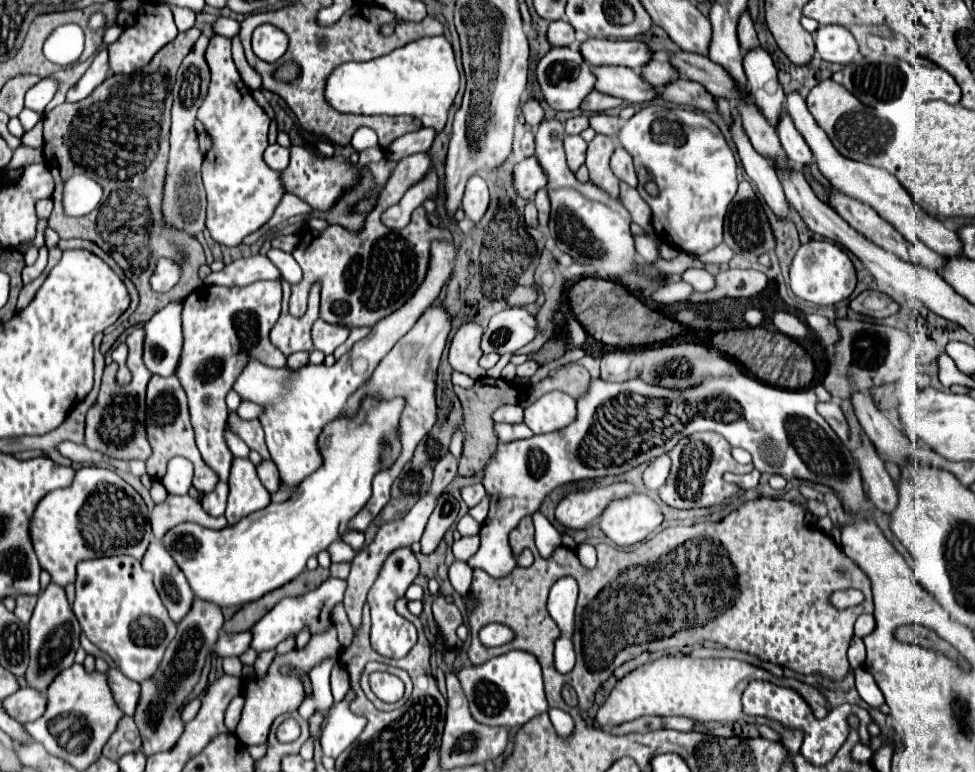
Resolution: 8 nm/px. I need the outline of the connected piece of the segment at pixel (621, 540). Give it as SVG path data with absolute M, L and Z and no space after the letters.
M632 494L624 500L614 500L604 514L600 516L600 528L602 532L616 544L616 546L634 546L642 540L646 540L648 534L652 534L662 524L662 512L658 504L648 494Z

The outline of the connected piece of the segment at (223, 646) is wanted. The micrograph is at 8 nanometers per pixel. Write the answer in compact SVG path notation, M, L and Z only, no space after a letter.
M238 632L238 634L220 634L216 642L218 656L240 656L250 648L252 632Z

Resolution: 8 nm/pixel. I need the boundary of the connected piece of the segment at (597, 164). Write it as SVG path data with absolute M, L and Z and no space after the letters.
M596 134L594 140L588 144L586 166L590 170L590 182L594 186L602 186L604 192L618 198L618 178L610 170L610 156L614 152L614 144L608 136Z

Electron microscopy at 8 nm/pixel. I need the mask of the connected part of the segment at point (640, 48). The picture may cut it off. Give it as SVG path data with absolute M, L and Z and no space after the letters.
M590 38L580 44L584 60L592 66L626 66L636 72L642 70L652 60L652 50L648 44L638 40L602 40Z

